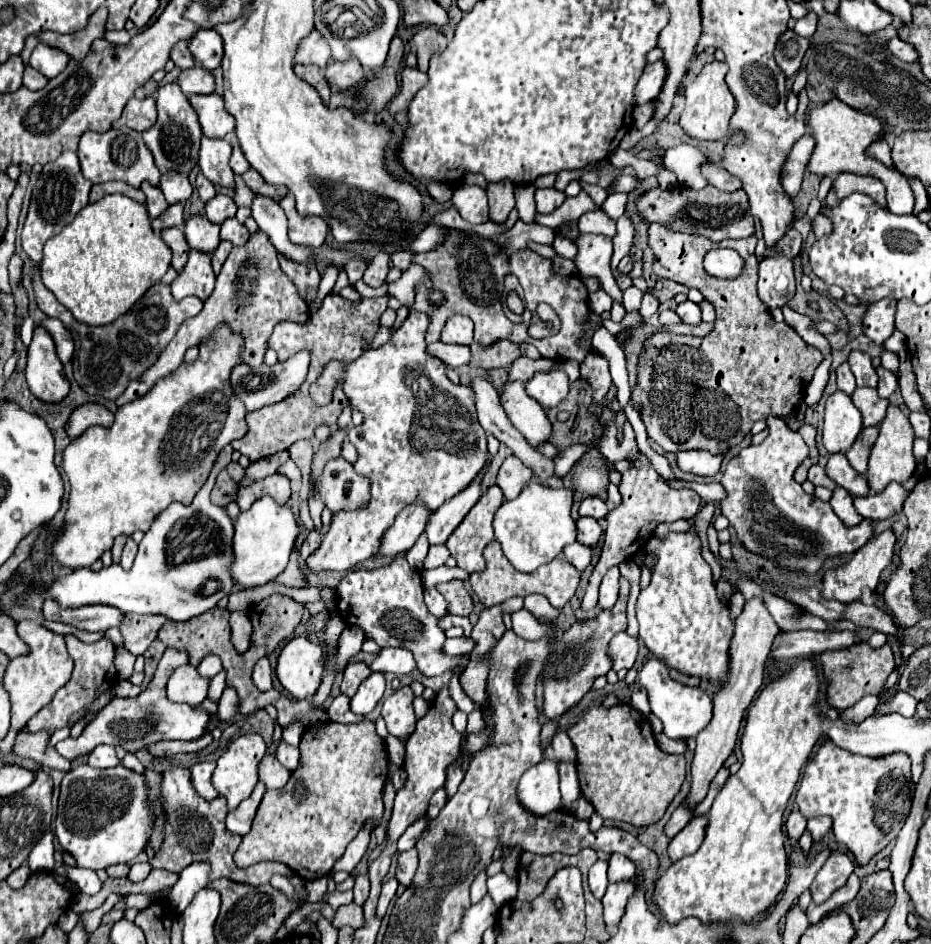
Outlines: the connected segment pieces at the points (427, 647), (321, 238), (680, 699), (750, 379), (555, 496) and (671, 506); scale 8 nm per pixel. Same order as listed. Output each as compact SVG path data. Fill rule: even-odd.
M397 556L389 566L381 566L381 568L373 568L373 570L353 570L347 576L341 578L341 582L337 584L337 598L339 602L345 602L351 614L351 620L347 618L347 624L357 626L365 632L365 638L375 640L381 648L385 646L401 646L413 652L417 670L425 676L437 676L437 666L447 666L447 670L455 670L459 666L459 670L463 670L463 662L467 662L467 656L443 656L443 652L439 650L439 644L445 642L445 632L437 626L437 618L427 610L425 602L423 602L423 584L421 584L421 576L417 570L413 570L405 556Z
M285 194L279 200L279 206L283 208L287 222L289 222L289 238L295 244L309 246L309 248L319 248L325 242L325 236L329 232L329 226L323 218L319 216L299 216L295 210L295 200L291 194Z
M649 660L643 670L639 672L641 686L649 692L649 704L651 712L663 722L663 734L669 738L691 738L697 736L699 730L703 730L713 712L713 702L707 696L703 688L693 688L687 684L681 684L669 676L669 668L659 660Z
M657 222L651 224L649 228L649 246L655 252L653 272L659 278L679 282L687 288L697 288L703 294L703 298L715 306L715 326L707 336L695 338L665 332L655 334L645 342L645 350L639 358L637 388L633 392L631 402L641 412L649 438L653 438L667 452L703 448L709 450L711 454L725 454L731 446L737 446L749 434L753 422L763 420L767 416L787 418L803 398L815 368L823 362L823 354L819 348L805 344L787 324L777 324L771 312L767 312L767 306L763 310L763 302L757 296L759 262L755 258L755 244L757 244L755 236L743 240L709 242L703 236L675 232ZM709 248L737 250L745 262L743 272L733 280L709 276L703 270L703 256Z
M529 482L515 500L505 500L495 514L495 540L501 544L505 558L519 572L533 572L541 564L561 554L563 546L575 542L575 520L571 518L573 492L567 488L545 488Z
M639 454L635 458L627 458L631 462L631 466L621 474L621 484L619 484L619 494L621 494L621 504L617 504L613 510L609 510L609 514L603 518L607 522L603 536L605 536L605 544L601 550L601 558L589 578L589 586L585 590L581 608L589 610L595 608L597 604L597 594L599 594L599 584L601 578L605 576L605 572L611 566L621 564L623 560L629 560L633 554L637 554L647 540L653 536L655 528L661 522L675 522L679 518L685 520L693 520L695 514L701 508L701 498L695 490L691 488L671 488L651 466L651 462L647 460L645 454Z

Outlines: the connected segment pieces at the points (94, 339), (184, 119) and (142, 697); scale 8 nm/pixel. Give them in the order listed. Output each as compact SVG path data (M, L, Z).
M39 264L33 266L31 282L33 282L37 308L51 318L59 318L73 336L75 354L71 362L73 362L73 376L77 384L87 394L103 396L105 400L117 400L119 394L123 394L123 390L127 388L129 380L139 378L139 374L143 374L143 370L147 370L155 362L155 358L159 358L159 354L171 342L179 326L187 318L199 314L203 306L203 302L195 296L189 296L189 298L183 298L183 302L177 302L171 296L169 286L163 282L157 282L133 304L129 312L119 316L115 322L107 326L87 326L77 322L65 306L59 306L53 294L43 286L39 278Z
M167 84L157 88L157 122L143 132L143 140L147 148L153 154L155 166L161 172L175 170L179 174L189 174L191 168L195 168L197 158L199 158L199 140L201 140L201 130L199 122L195 120L195 112L189 106L187 96L181 92L177 84Z
M165 650L163 658L157 664L157 670L153 674L153 680L149 686L135 698L113 698L103 712L99 712L93 722L89 722L79 738L65 738L55 748L61 756L67 760L75 760L79 756L89 754L99 744L109 746L121 746L127 752L137 752L153 742L159 740L195 740L201 738L207 732L207 726L211 722L211 714L203 708L193 708L187 704L175 704L165 696L165 686L169 676L175 668L183 666L187 662L187 654L179 654L177 650Z

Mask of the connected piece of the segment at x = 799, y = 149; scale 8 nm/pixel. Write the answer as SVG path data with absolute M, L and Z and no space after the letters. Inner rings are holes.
M805 134L793 144L793 148L789 152L787 164L783 168L783 188L787 190L789 196L795 196L801 188L803 172L809 162L809 156L813 152L813 146L815 146L815 140L809 134Z

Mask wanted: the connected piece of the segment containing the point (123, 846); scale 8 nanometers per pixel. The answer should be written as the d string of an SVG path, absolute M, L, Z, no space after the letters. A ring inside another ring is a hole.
M81 764L69 770L61 782L59 810L55 820L55 834L59 844L75 856L79 868L107 868L111 864L131 862L145 850L153 812L149 810L149 790L145 776L139 776L125 766L107 770L95 770L89 764Z

